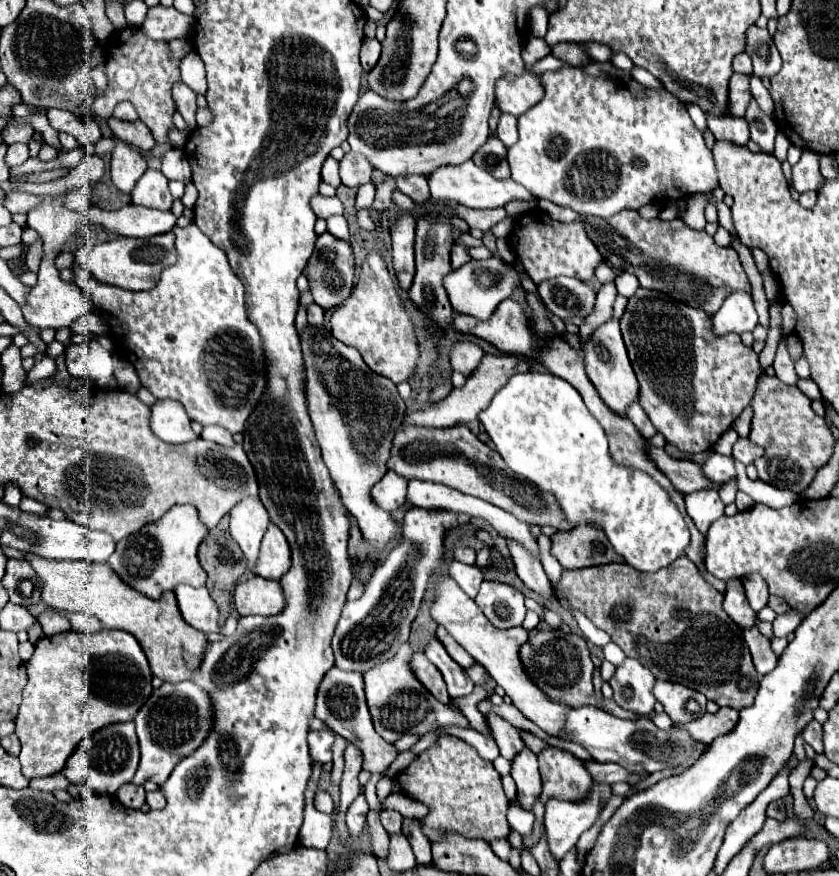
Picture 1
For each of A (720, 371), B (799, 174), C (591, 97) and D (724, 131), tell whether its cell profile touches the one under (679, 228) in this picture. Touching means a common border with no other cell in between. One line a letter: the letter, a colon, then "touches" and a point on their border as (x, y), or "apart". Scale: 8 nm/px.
A: touches (677, 299)
B: apart
C: touches (583, 213)
D: apart

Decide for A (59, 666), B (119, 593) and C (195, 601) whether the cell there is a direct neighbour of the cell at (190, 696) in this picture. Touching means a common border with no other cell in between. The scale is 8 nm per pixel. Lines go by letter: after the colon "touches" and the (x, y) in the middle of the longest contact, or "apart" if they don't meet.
A: touches (142, 705)
B: touches (177, 682)
C: apart

